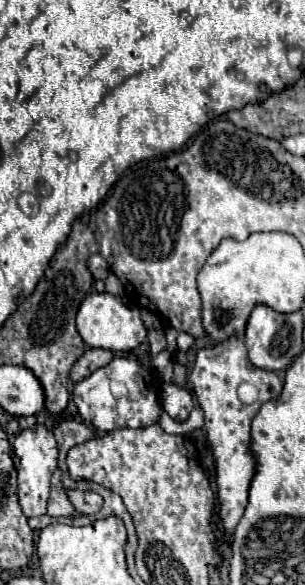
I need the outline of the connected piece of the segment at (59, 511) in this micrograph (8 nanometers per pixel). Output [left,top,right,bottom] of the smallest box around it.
[49,467,75,517]

